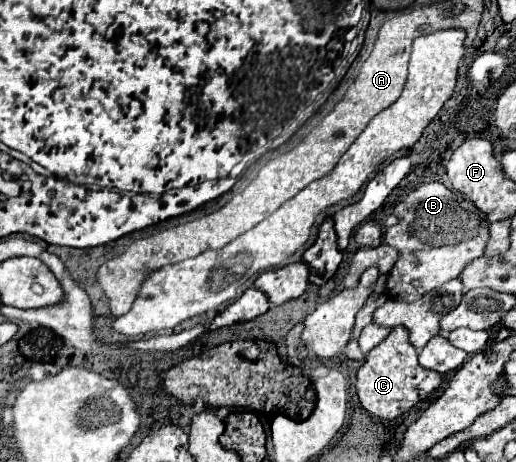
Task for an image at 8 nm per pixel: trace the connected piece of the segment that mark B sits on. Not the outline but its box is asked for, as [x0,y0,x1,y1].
[383,183,489,301]

